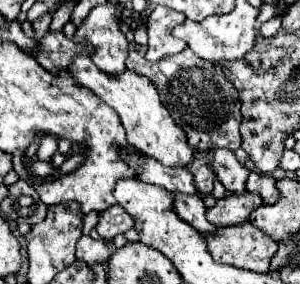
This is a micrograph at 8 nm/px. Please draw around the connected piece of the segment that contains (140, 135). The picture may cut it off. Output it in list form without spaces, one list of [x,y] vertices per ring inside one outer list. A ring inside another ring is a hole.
[[[84,52],[78,54],[70,62],[68,72],[78,86],[92,90],[102,102],[106,102],[108,106],[112,106],[116,110],[116,114],[120,116],[120,122],[126,130],[126,138],[128,138],[130,146],[134,146],[138,152],[152,156],[166,166],[186,168],[192,162],[194,150],[188,146],[184,130],[180,126],[176,126],[170,112],[162,106],[156,86],[146,76],[136,74],[128,68],[126,68],[126,72],[122,72],[122,76],[106,76],[106,72],[102,72]]]

